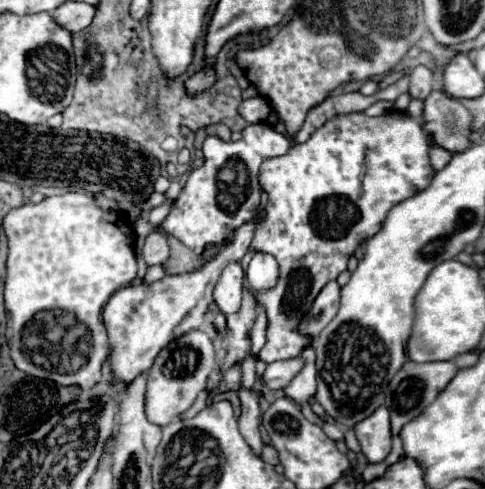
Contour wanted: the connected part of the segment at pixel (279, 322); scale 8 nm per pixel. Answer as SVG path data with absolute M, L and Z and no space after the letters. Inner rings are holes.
M388 111L380 117L368 117L364 113L334 115L306 143L294 143L286 155L266 159L260 165L258 183L266 191L268 203L264 205L264 219L258 223L252 239L256 251L264 251L276 257L280 265L278 283L256 295L256 303L266 311L266 343L258 353L264 363L300 357L300 353L312 345L308 335L300 335L298 325L312 299L322 287L336 279L348 265L348 257L356 251L356 245L378 233L388 211L400 201L424 191L436 173L428 159L428 137L420 127L420 119L406 115L404 111Z

